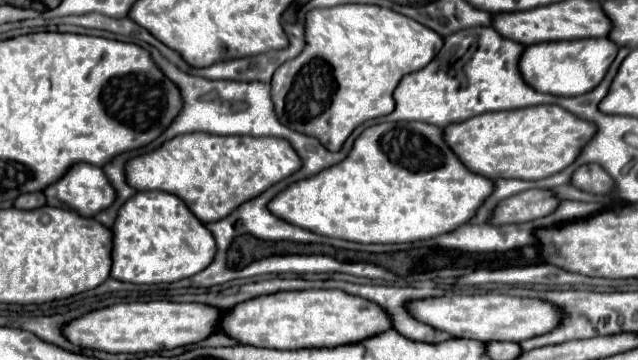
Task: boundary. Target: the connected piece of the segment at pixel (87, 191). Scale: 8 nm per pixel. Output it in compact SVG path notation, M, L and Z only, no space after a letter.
M81 162L51 184L45 196L49 206L67 208L81 216L95 216L115 202L117 192L99 166Z

